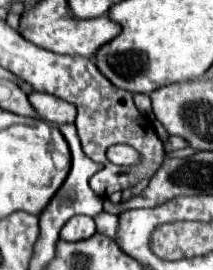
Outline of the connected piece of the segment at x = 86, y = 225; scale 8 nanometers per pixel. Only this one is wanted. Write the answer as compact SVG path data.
M74 216L64 224L60 238L74 242L74 240L84 240L94 232L96 232L96 226L94 226L94 220L90 216Z

